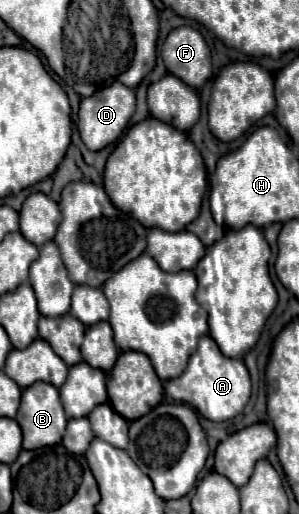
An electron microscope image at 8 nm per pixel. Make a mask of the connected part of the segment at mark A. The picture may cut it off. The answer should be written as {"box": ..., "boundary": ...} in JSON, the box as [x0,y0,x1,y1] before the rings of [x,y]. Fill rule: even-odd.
{"box":[164,336,250,422],"boundary":[[[202,336],[196,352],[190,356],[186,372],[174,380],[168,380],[164,384],[164,390],[166,390],[166,396],[170,392],[172,400],[190,404],[200,416],[212,422],[224,422],[244,410],[250,398],[250,376],[242,360],[230,360],[222,356],[214,340],[210,336]]]}

